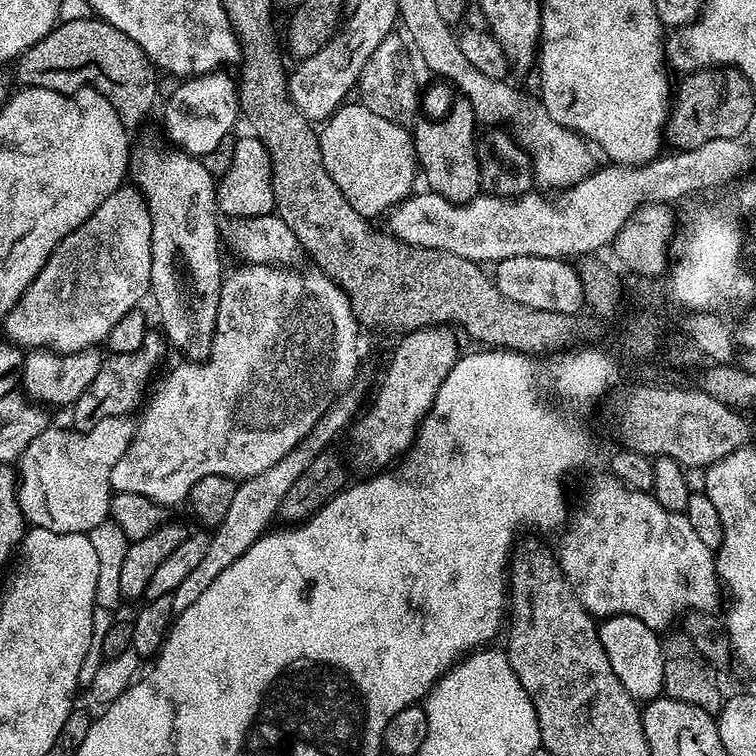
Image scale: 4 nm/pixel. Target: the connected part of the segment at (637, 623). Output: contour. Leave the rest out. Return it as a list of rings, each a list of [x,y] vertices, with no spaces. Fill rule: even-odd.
[[[606,616],[599,621],[598,627],[602,650],[606,650],[606,658],[610,658],[610,666],[614,674],[618,674],[618,682],[622,682],[638,702],[657,699],[664,690],[664,655],[657,629],[646,626],[646,622],[633,616]]]

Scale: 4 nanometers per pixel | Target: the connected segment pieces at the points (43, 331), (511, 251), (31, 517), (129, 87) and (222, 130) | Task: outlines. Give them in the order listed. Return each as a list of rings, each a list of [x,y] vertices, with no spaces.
[[[121,186],[117,192],[110,194],[110,198],[106,198],[106,202],[102,202],[102,206],[98,206],[98,210],[94,210],[94,214],[90,214],[90,218],[86,218],[86,222],[82,222],[82,226],[78,226],[78,230],[74,230],[70,234],[66,234],[66,238],[62,238],[62,242],[58,242],[58,246],[52,251],[50,256],[46,258],[46,262],[42,266],[42,270],[30,282],[30,286],[26,286],[26,290],[22,294],[22,298],[18,298],[16,305],[11,308],[2,321],[2,327],[9,341],[15,344],[17,348],[25,350],[35,350],[38,348],[46,348],[58,352],[81,352],[87,348],[94,348],[103,345],[107,341],[110,330],[114,330],[116,323],[124,317],[125,314],[137,311],[141,307],[140,299],[149,295],[152,279],[150,278],[150,262],[152,261],[152,219],[150,218],[150,210],[146,206],[144,197],[140,195],[140,189],[135,186]]]
[[[718,138],[714,142],[702,142],[702,146],[691,148],[685,152],[673,151],[672,156],[661,154],[649,164],[609,163],[609,168],[597,167],[582,182],[573,188],[557,191],[551,195],[529,190],[523,196],[489,196],[481,194],[465,204],[455,204],[439,196],[431,190],[417,191],[401,201],[399,205],[387,213],[387,231],[397,236],[404,244],[415,248],[430,250],[446,250],[450,254],[458,254],[467,260],[477,262],[495,262],[519,256],[541,256],[542,258],[579,258],[599,253],[599,248],[607,249],[616,239],[618,230],[644,204],[665,204],[680,200],[683,196],[692,196],[695,192],[704,192],[707,188],[718,188],[728,184],[739,172],[748,172],[752,168],[752,152],[744,145],[743,139],[727,140]]]
[[[131,415],[127,416],[111,416],[110,418],[102,418],[102,422],[98,422],[98,426],[94,426],[85,432],[78,432],[71,426],[65,428],[56,428],[49,426],[45,432],[38,434],[38,438],[34,438],[34,442],[30,442],[30,446],[26,446],[26,450],[22,453],[18,461],[18,487],[16,493],[20,499],[20,509],[24,515],[25,521],[33,528],[41,528],[42,530],[54,530],[58,534],[78,534],[89,533],[94,530],[94,526],[105,523],[109,519],[112,510],[112,483],[110,482],[110,474],[114,470],[114,466],[118,466],[118,458],[122,458],[122,454],[126,454],[126,450],[130,446],[130,442],[136,433],[137,421]]]
[[[89,18],[87,20],[66,20],[57,23],[56,27],[44,35],[34,46],[30,46],[24,51],[21,56],[15,61],[14,69],[16,68],[16,76],[14,72],[14,80],[17,85],[26,88],[45,88],[46,90],[54,90],[55,92],[74,93],[83,88],[93,88],[98,90],[98,94],[102,94],[110,102],[110,106],[114,106],[114,110],[118,114],[118,118],[124,124],[125,128],[135,130],[144,119],[152,112],[152,107],[156,104],[156,76],[158,77],[157,69],[146,53],[138,46],[138,42],[134,42],[130,38],[126,38],[126,34],[122,34],[122,30],[114,30],[114,26],[110,26],[106,21],[99,18]]]
[[[217,70],[204,76],[184,78],[168,96],[164,104],[164,128],[173,145],[182,152],[201,158],[214,151],[224,138],[229,137],[238,120],[238,84],[227,76],[227,71]]]

